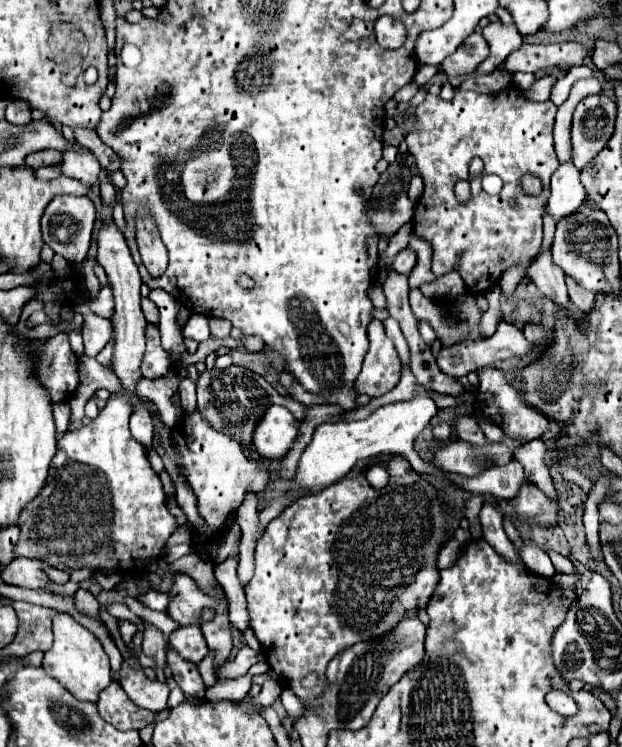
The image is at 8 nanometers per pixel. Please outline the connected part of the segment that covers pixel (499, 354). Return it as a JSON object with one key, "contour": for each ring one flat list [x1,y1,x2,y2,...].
{"contour":[[502,321,496,329,496,333,484,341,468,341,468,343,460,343,460,345,452,345,452,347,442,347,436,361,442,373,452,375,452,377,466,377,470,371,484,367,492,361,502,361,502,359,512,359,512,357,524,357,528,353,534,351,534,345,522,335,520,329,516,329,514,325,508,325,506,321]]}

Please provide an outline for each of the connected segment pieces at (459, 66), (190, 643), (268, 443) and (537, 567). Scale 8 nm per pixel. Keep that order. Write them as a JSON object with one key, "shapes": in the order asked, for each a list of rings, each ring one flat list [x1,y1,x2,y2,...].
{"shapes":[[[472,33,472,37,468,37,468,41,464,41,464,45,456,49,456,53,452,53,452,57,444,59,442,69,450,77,464,75,474,71,476,65,482,63,486,57,488,57,488,41,480,33]],[[186,625,186,627,178,627,170,639,168,645,172,649,176,649,180,653,180,657,192,661,192,663,200,663,206,653,208,653,208,645,202,637,202,631,198,625]],[[270,405,254,433,254,447,262,459,280,461,300,435,300,421,282,405]],[[524,541,524,547,520,549,520,553,522,553,522,561,532,573,540,577,552,577,556,573,554,565,550,563,550,557,542,549,538,549,534,543]]]}

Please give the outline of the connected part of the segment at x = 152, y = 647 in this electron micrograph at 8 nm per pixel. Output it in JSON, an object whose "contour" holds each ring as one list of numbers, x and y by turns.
{"contour":[[144,625,144,643,142,649,146,653,146,657,154,659,156,669,164,671,166,665,166,637,162,635,162,631,158,631,154,625]]}

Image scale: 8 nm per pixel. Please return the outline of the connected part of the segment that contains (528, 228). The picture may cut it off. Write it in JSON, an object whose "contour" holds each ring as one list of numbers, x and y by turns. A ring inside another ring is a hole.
{"contour":[[516,85,498,93,456,91,450,101,428,93,424,103,416,107,416,121,406,135,406,145,424,179,424,193,414,207,413,232,434,249,434,275,458,271,468,291,484,293,496,285,504,269,538,253,550,177,560,165,552,143,554,115,554,103,532,101],[472,157,484,161,482,175,474,179,468,175],[526,171,542,179,544,189,538,197,528,197,518,187],[488,173,504,181,502,193,488,195,482,189,482,177],[458,179,470,181,472,199,466,205,456,205,454,185],[512,201,516,201,516,205,512,205]]}

